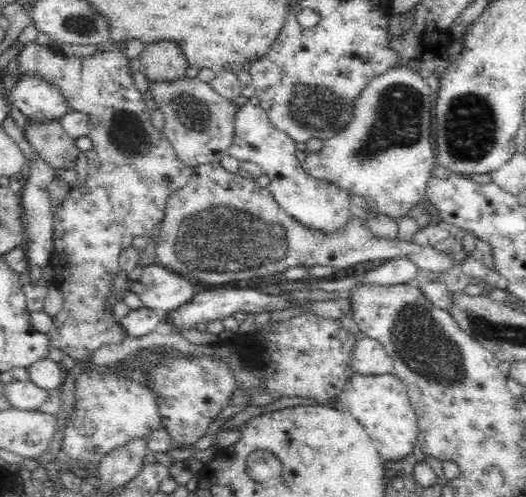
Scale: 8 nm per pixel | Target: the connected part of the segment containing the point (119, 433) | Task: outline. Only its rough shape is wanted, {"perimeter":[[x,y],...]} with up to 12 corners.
{"perimeter":[[87,368],[63,428],[67,457],[99,465],[161,427],[155,395]]}

